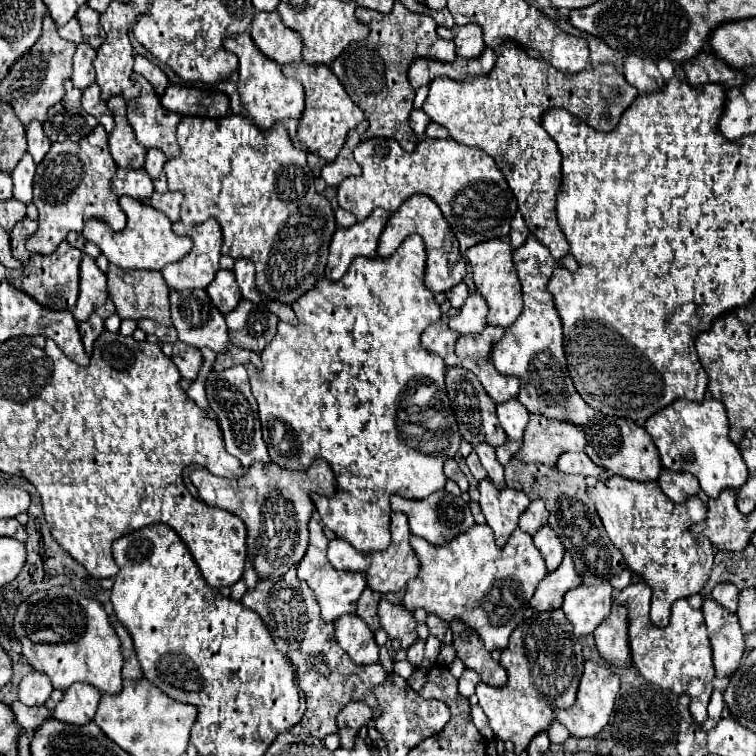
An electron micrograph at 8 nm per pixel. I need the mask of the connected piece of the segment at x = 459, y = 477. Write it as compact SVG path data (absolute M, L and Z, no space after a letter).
M447 459L447 463L445 463L445 475L447 475L447 479L455 481L463 493L469 489L469 481L467 481L467 477L461 473L461 469L459 469L459 465L457 465L455 459Z

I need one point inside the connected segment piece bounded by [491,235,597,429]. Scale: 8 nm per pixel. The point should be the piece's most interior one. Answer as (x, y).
(532, 348)

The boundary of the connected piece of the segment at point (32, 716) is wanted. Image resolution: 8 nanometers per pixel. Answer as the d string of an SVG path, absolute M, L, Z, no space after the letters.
M15 701L11 705L15 717L17 717L17 723L27 731L27 733L33 733L41 727L41 723L47 721L47 717L51 717L51 711L47 711L47 707L27 707L19 701Z

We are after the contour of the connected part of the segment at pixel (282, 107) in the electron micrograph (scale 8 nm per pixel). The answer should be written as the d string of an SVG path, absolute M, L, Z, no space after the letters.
M241 33L241 35L233 35L227 37L223 47L237 55L239 59L239 97L241 97L241 105L247 109L249 117L253 119L255 125L259 125L259 129L271 129L275 123L285 121L285 119L301 119L303 109L305 109L305 101L303 101L303 87L299 81L295 79L287 79L281 73L281 65L277 65L275 61L267 59L253 43L253 39L249 37L249 33Z

